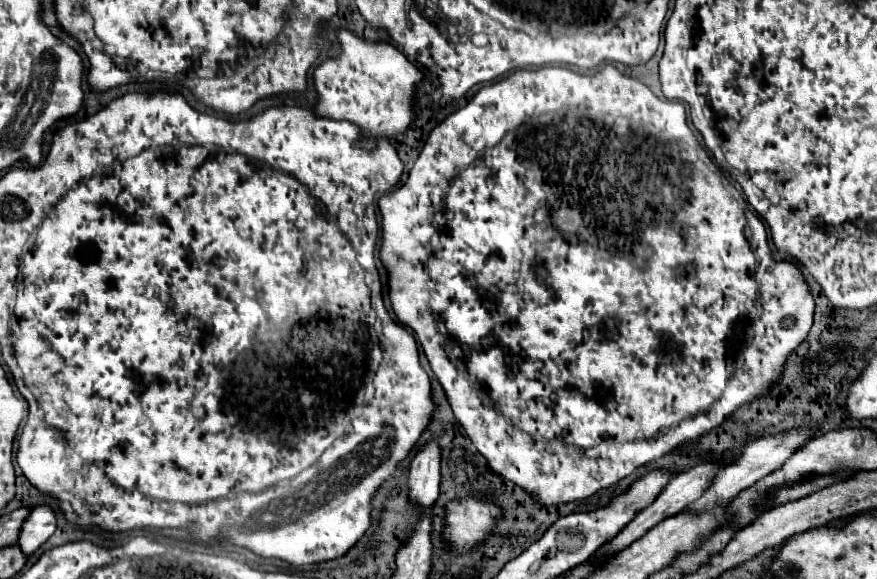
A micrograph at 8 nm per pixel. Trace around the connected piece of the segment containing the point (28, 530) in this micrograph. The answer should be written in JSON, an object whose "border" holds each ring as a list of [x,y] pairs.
{"border":[[[42,504],[30,512],[18,544],[24,550],[24,554],[30,556],[54,534],[54,530],[56,530],[56,512],[50,504]]]}

